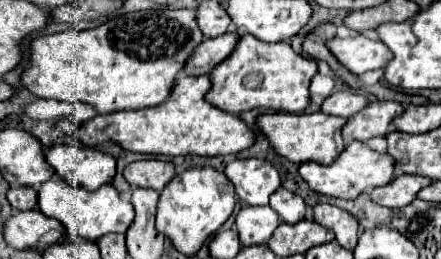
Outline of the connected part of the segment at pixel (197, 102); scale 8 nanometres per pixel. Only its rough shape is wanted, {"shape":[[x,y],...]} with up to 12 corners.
{"shape":[[182,76],[168,102],[98,114],[84,146],[224,156],[256,140],[206,102],[208,76]]}

